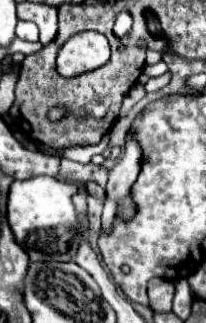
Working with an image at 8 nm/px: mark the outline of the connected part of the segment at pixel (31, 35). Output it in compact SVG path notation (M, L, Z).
M18 21L16 37L24 39L24 41L38 41L38 27L30 21Z

